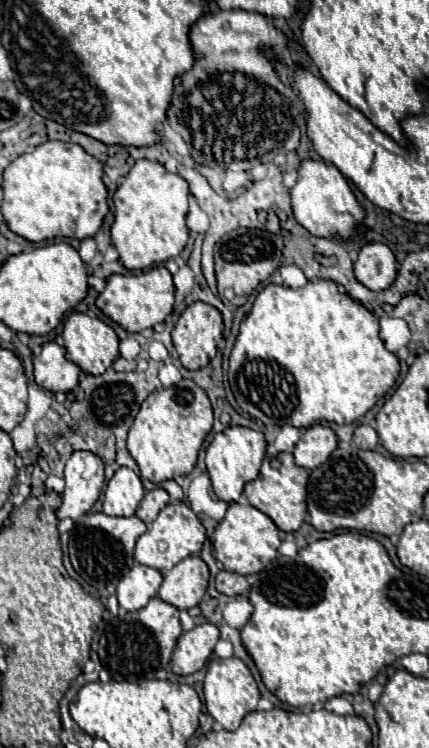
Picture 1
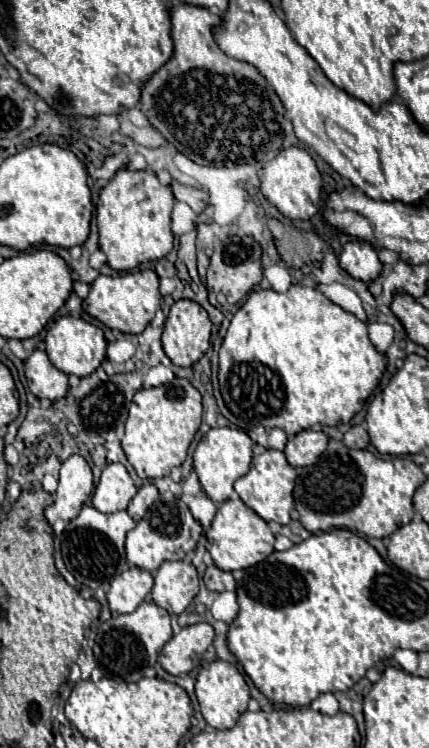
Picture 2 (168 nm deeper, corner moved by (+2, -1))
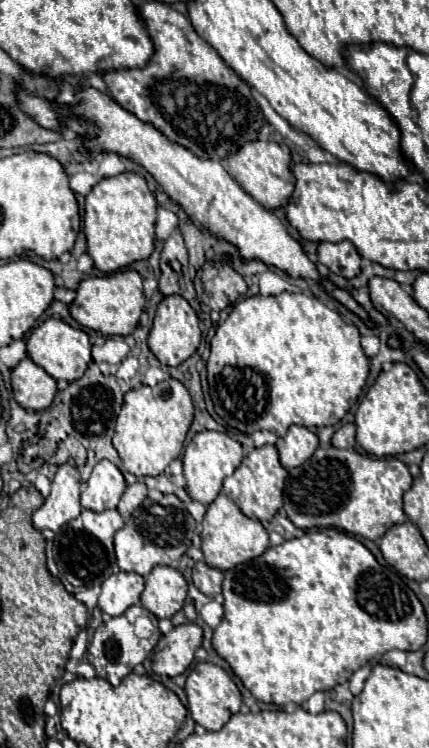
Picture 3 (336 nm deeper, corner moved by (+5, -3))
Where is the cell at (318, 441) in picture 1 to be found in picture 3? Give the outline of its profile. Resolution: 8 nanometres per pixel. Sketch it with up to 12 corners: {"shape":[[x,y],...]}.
{"shape":[[294,424],[276,448],[282,466],[304,464],[318,448],[318,436]]}

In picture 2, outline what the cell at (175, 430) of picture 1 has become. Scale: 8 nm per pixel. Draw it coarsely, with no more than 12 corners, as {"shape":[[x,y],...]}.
{"shape":[[185,378],[135,394],[121,440],[143,480],[169,476],[201,426]]}

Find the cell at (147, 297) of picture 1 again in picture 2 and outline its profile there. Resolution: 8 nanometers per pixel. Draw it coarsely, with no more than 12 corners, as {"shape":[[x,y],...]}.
{"shape":[[99,276],[83,310],[141,334],[161,306],[159,276]]}

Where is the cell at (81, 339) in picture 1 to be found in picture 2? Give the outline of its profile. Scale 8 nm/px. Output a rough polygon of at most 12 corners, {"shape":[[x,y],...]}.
{"shape":[[61,316],[45,336],[49,360],[79,378],[107,356],[103,330]]}

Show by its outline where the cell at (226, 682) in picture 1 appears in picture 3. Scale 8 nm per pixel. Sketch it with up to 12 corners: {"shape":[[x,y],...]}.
{"shape":[[210,662],[186,678],[196,724],[220,730],[242,706],[234,680]]}

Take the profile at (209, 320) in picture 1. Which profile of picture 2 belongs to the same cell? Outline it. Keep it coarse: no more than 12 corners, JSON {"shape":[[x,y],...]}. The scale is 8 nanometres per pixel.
{"shape":[[193,300],[171,306],[163,350],[193,366],[207,350],[211,318]]}

